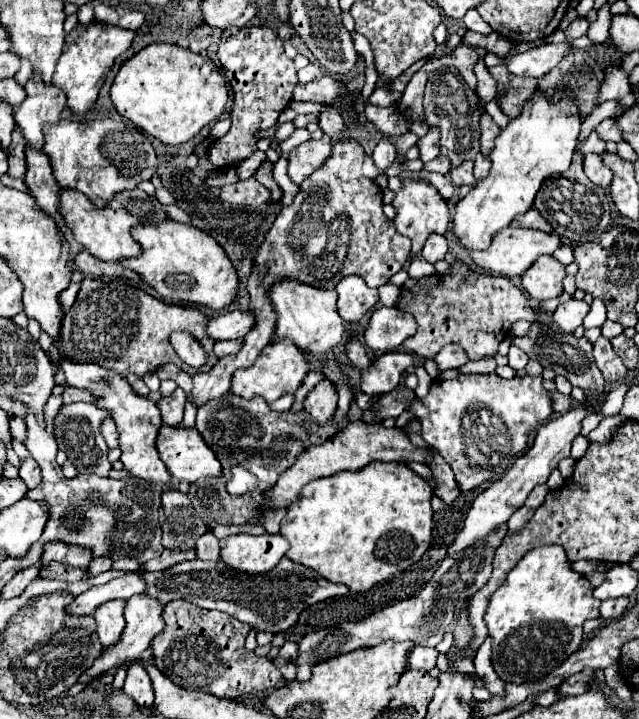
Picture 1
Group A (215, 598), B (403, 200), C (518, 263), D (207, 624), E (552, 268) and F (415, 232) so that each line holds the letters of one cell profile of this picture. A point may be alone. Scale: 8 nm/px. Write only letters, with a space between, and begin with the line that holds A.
A
B F
C
D
E

